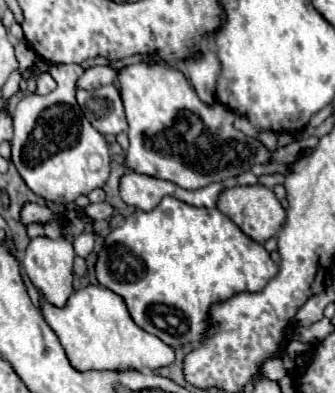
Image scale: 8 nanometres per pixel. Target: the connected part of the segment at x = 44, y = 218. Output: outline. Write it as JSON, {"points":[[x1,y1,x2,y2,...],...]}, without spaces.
{"points":[[26,204,24,210,22,210,22,224,32,224,32,222,48,222,52,220,54,214,50,208,46,206,38,206,38,204]]}

